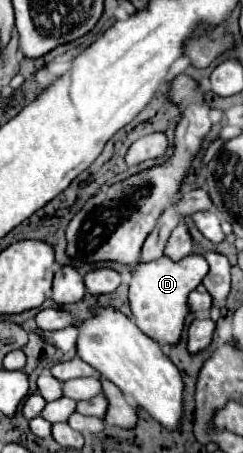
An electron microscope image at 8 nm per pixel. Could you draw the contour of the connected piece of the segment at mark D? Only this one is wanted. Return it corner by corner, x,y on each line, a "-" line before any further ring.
188,254
174,262
172,258
158,258
154,262
136,262
130,274
130,308
138,328
150,338
166,344
176,344
182,334
184,318
188,314
188,294
208,274
208,262
204,254

